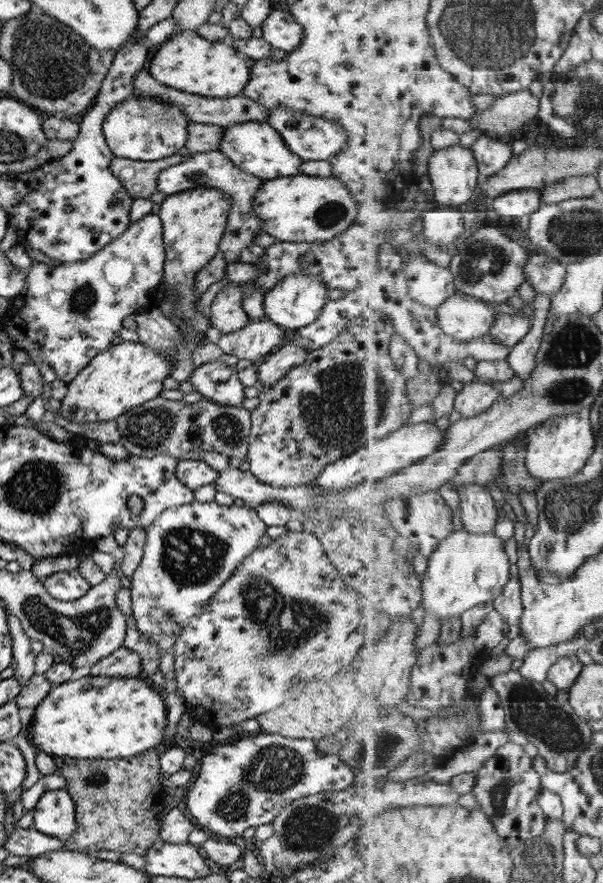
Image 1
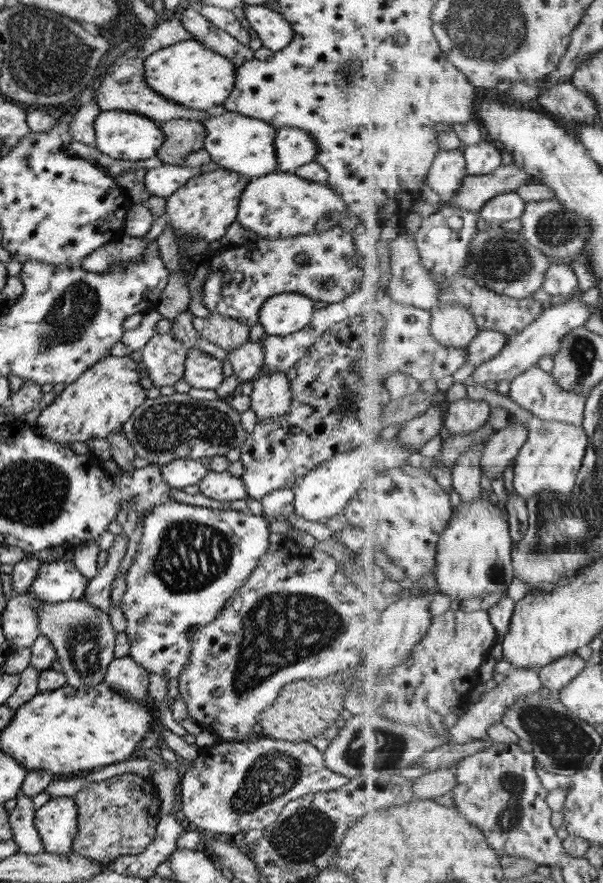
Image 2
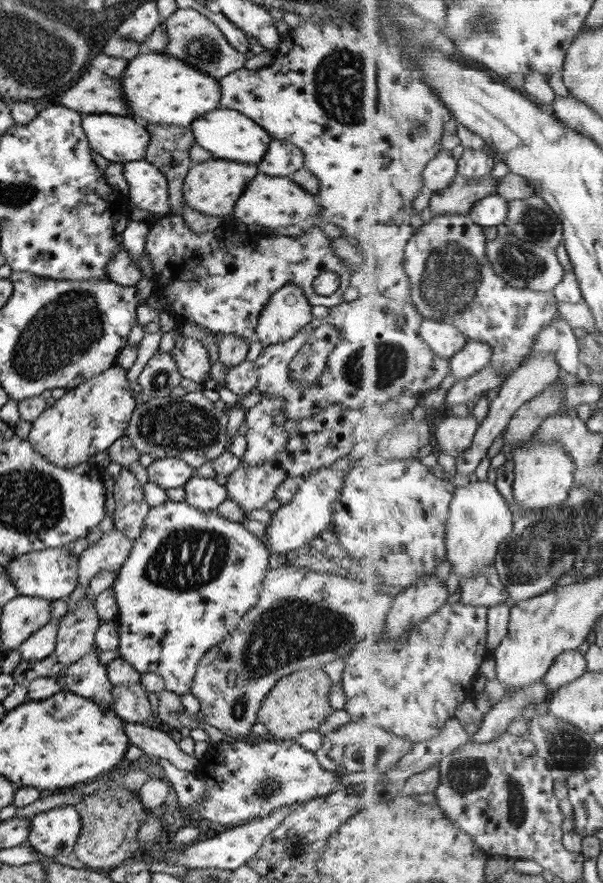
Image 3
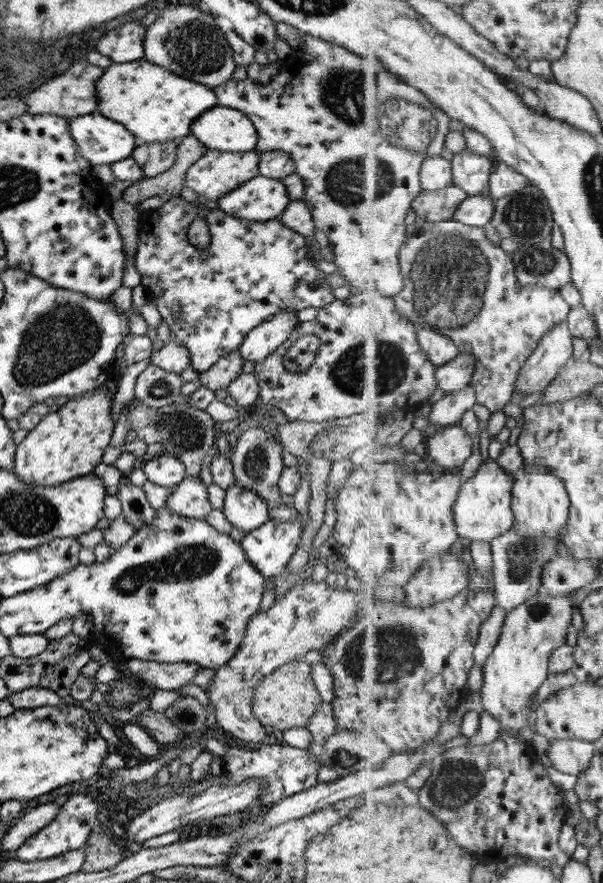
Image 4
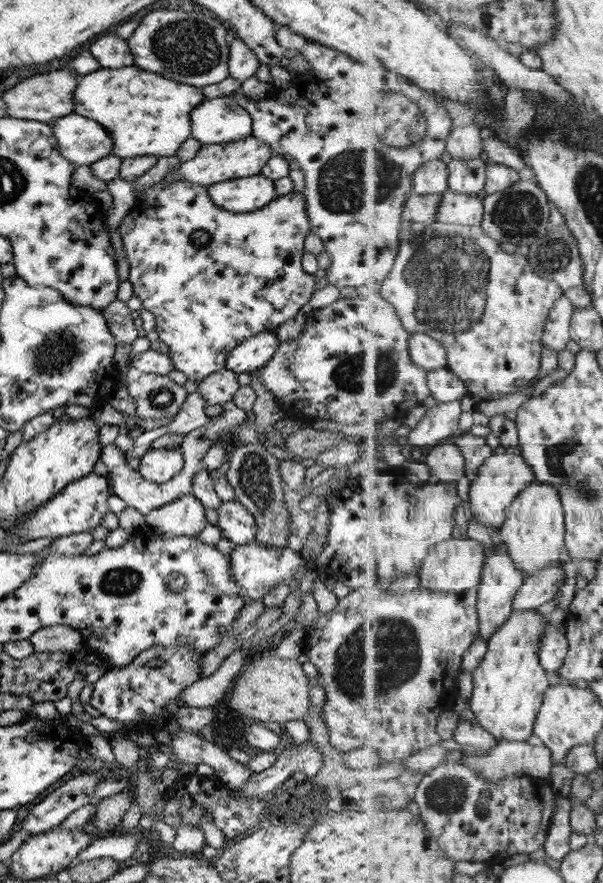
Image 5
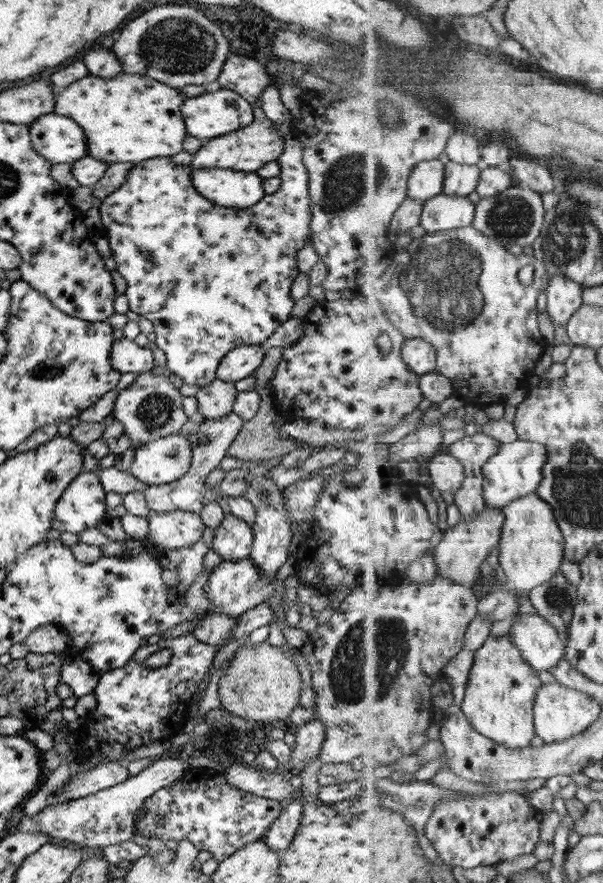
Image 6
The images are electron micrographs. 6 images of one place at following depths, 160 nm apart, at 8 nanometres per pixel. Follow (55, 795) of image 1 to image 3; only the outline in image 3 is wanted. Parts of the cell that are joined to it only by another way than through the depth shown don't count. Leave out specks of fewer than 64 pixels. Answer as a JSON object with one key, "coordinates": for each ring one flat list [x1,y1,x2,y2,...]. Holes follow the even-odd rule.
{"coordinates":[[72,805,52,807,30,820,26,843,35,853,51,858,73,851,80,833,80,816]]}

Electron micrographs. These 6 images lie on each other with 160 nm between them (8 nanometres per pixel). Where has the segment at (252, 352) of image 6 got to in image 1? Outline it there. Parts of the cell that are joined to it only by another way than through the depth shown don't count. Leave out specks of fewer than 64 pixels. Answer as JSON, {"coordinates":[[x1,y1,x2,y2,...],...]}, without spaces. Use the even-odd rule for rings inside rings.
{"coordinates":[[288,274,280,280,273,288,270,288,263,297,263,314,277,326,280,326,288,334,296,329,313,322,325,304,325,294,328,288,320,278,312,274]]}

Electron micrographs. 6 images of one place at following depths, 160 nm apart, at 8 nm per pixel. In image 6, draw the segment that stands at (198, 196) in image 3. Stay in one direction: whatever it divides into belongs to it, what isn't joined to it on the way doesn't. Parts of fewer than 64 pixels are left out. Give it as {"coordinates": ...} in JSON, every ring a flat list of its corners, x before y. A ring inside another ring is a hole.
{"coordinates":[[254,102,250,105,252,121,247,126,233,131,232,133,205,140,201,148,193,153,189,167,193,166,195,170,217,168,219,170,229,169,255,173,265,164,276,160,281,154,284,139,279,135,274,124,263,114,259,103]]}

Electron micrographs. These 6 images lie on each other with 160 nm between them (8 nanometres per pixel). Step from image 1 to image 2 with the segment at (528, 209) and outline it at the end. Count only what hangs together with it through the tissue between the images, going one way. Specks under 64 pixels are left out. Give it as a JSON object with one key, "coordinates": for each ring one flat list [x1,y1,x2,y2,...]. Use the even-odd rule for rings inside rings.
{"coordinates":[[511,191,496,197,481,210,480,215,492,225,497,225,505,220,521,218,525,212,527,202,516,191]]}

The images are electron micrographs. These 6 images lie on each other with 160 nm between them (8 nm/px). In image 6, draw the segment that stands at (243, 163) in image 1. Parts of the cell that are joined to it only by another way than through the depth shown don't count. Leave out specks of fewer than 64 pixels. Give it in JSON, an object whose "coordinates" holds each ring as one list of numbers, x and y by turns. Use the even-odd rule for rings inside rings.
{"coordinates":[[218,87,193,97,185,97,180,113,186,133,203,142,239,130,252,121,251,105,240,94]]}

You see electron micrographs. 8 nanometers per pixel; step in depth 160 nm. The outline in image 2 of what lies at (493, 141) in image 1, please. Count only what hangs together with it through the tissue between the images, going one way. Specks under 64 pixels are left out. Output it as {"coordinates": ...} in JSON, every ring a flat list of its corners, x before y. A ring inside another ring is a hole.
{"coordinates":[[487,141,465,147,468,175,487,175,499,169,502,166,501,152,493,142]]}

